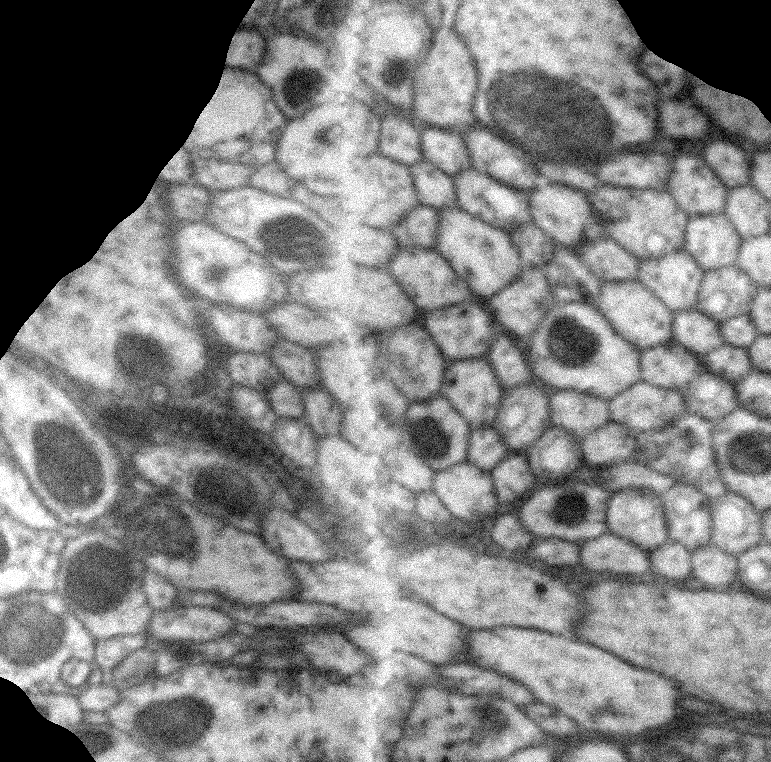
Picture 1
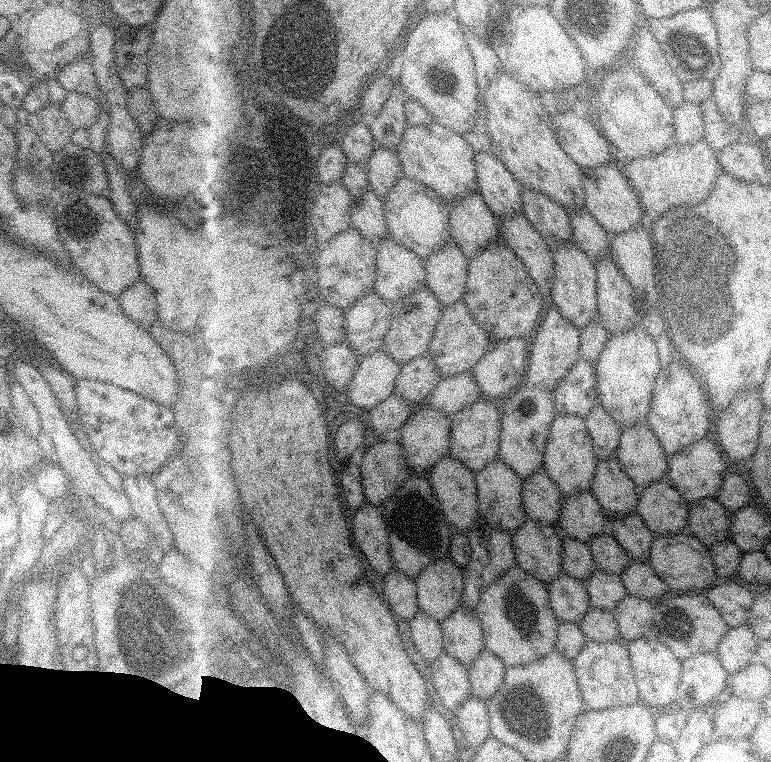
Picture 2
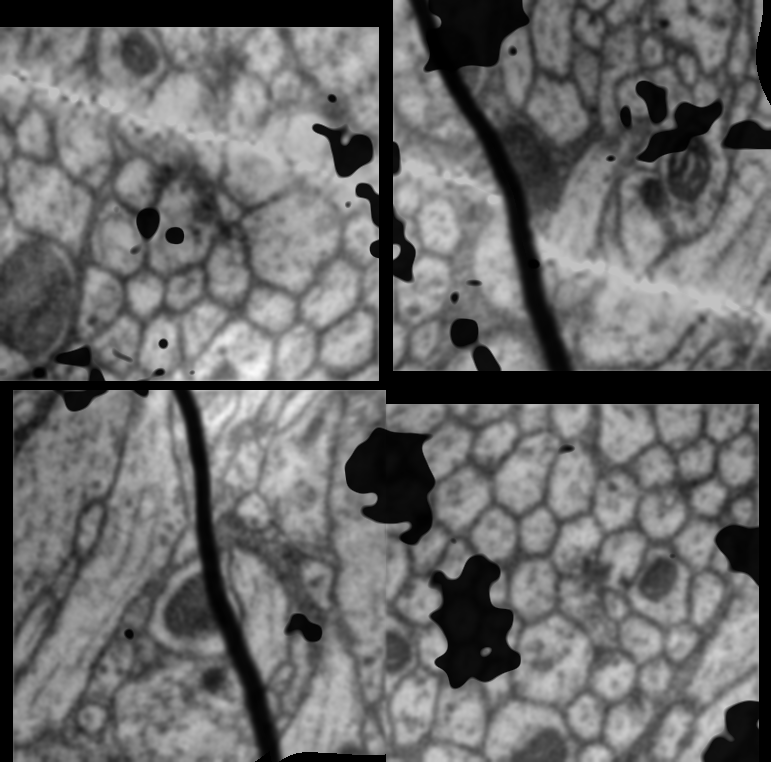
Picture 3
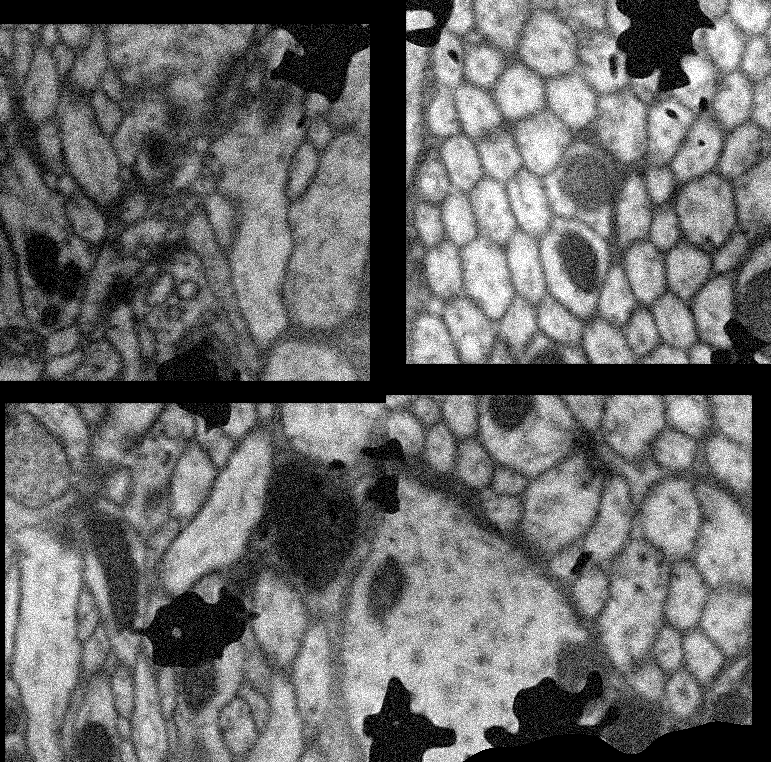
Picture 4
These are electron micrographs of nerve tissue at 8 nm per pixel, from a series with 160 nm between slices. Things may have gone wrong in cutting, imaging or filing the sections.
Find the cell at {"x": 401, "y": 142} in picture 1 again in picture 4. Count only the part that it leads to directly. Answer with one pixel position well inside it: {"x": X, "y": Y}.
{"x": 672, "y": 450}

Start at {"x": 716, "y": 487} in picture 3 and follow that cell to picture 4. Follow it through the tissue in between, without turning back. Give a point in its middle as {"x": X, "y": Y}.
{"x": 478, "y": 112}

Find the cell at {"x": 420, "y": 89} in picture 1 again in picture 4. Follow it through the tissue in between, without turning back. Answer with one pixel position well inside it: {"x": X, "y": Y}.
{"x": 746, "y": 417}

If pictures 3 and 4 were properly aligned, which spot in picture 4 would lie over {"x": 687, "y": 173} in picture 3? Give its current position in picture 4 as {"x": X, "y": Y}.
{"x": 150, "y": 503}

